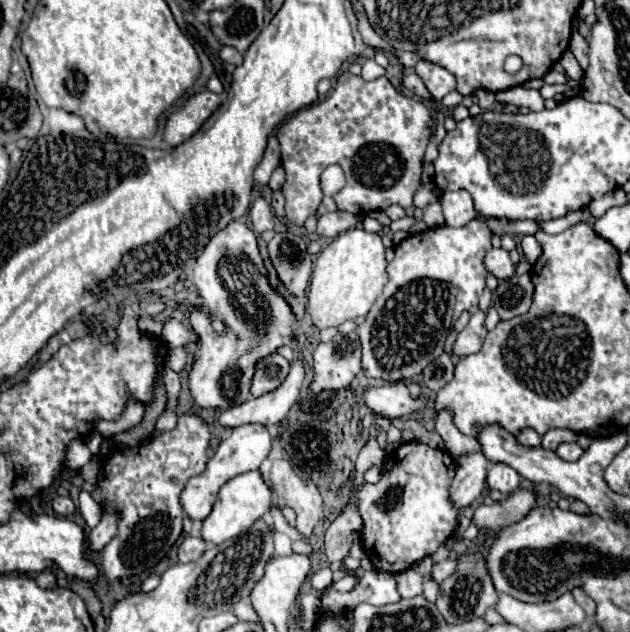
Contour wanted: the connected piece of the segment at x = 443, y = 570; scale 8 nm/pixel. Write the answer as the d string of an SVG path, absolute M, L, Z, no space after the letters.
M450 555L448 559L444 559L444 561L440 561L440 563L434 565L432 579L440 585L446 577L450 577L456 571L456 567L458 567L458 559L456 559L456 555Z

